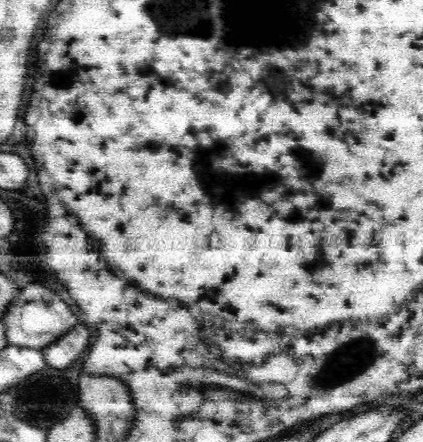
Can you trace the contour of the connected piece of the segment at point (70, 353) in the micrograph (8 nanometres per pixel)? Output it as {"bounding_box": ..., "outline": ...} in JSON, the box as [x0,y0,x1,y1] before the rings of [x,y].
{"bounding_box":[42,324,91,368],"outline":[[[77,324],[69,334],[42,348],[46,364],[52,368],[67,368],[69,364],[79,361],[79,354],[91,344],[91,332]]]}

